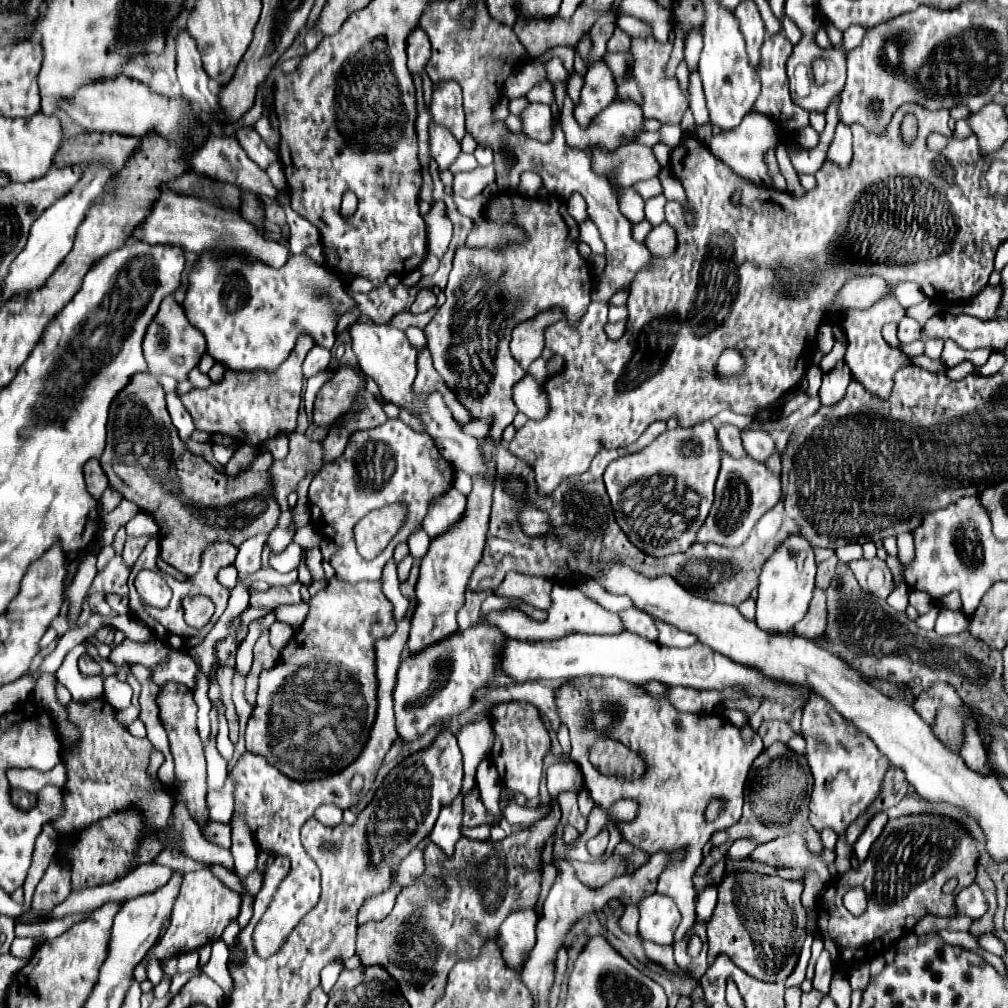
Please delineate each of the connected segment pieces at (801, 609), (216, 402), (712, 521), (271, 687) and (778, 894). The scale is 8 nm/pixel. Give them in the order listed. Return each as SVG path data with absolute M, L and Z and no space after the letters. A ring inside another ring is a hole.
M790 535L778 549L768 557L760 571L758 599L756 599L756 621L760 629L792 633L792 627L806 615L816 577L814 547L802 535Z
M302 333L302 337L298 337L296 341L292 355L282 363L282 367L276 373L226 371L224 377L220 381L214 381L210 387L194 389L182 395L180 399L188 409L188 413L192 415L196 429L208 433L226 433L242 443L252 443L252 445L264 443L280 433L292 431L296 427L302 402L302 385L304 385L302 361L306 359L310 347L314 347L314 339ZM266 393L270 395L278 393L278 401L272 399L272 403L266 403Z
M722 455L722 467L716 481L716 499L708 519L698 531L698 543L716 543L724 547L738 547L746 541L756 521L780 501L780 477L772 475L766 465L752 457L732 459Z
M332 577L328 585L310 599L310 613L302 627L294 633L290 643L282 649L278 663L272 669L260 673L258 701L252 711L252 717L246 727L246 749L258 755L268 757L268 761L290 775L292 779L310 781L320 779L328 773L334 773L346 763L352 763L360 749L362 741L368 735L368 729L376 717L376 675L374 675L374 641L394 633L394 615L392 605L376 583L342 583ZM350 691L358 691L350 699ZM330 713L340 713L338 725L342 725L342 737L336 735L336 721L330 721Z
M750 873L724 875L718 887L714 915L708 921L708 961L712 963L718 953L726 953L740 969L756 979L774 981L778 977L786 977L798 961L806 935L806 911L800 901L802 889L802 883L794 883L778 891L756 895L752 893Z

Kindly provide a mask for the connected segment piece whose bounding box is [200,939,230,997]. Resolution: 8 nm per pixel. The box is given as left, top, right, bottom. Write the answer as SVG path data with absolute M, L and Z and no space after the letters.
M222 939L212 943L212 957L206 965L200 967L202 973L206 973L208 977L212 977L222 989L224 989L224 997L228 997L230 991L230 973L228 973L228 949L226 943Z

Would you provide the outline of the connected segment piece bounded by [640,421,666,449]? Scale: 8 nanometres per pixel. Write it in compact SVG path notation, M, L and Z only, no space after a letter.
M662 421L652 423L652 425L650 425L650 427L644 431L644 435L640 437L640 449L642 449L642 447L646 447L646 445L648 445L652 439L656 439L656 437L658 437L658 435L660 435L664 429L666 429L666 423L662 423Z

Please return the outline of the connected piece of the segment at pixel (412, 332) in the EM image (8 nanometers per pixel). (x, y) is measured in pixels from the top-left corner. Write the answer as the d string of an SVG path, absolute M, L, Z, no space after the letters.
M408 327L408 329L406 329L406 337L408 337L408 341L410 341L418 351L428 349L428 339L426 339L426 335L424 335L422 329L418 329L418 327Z

